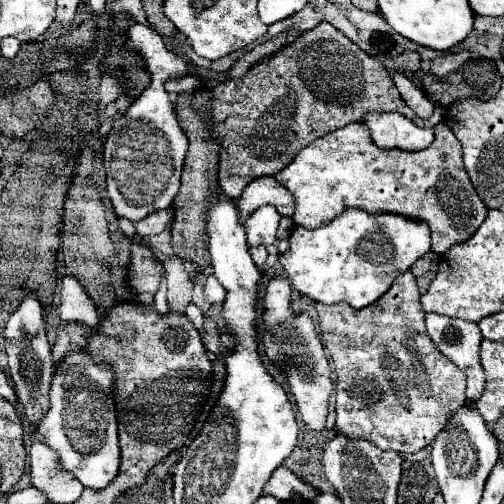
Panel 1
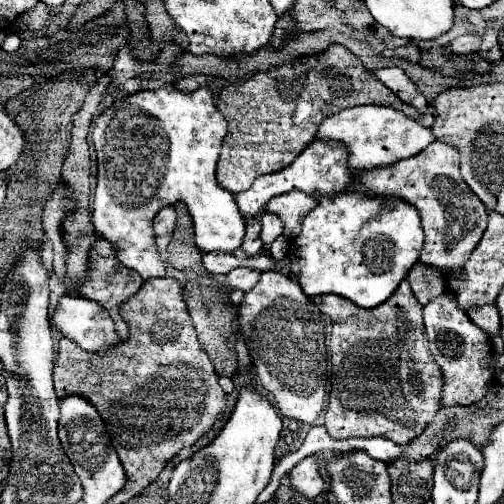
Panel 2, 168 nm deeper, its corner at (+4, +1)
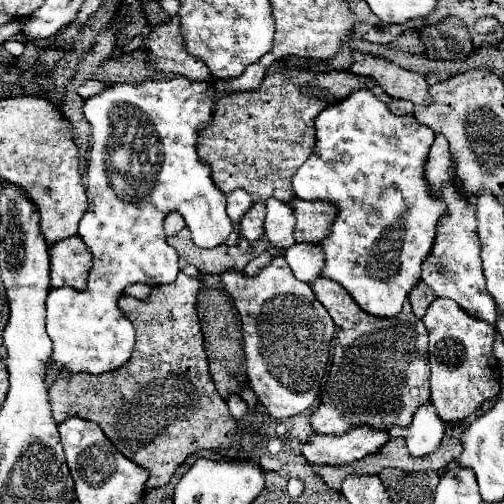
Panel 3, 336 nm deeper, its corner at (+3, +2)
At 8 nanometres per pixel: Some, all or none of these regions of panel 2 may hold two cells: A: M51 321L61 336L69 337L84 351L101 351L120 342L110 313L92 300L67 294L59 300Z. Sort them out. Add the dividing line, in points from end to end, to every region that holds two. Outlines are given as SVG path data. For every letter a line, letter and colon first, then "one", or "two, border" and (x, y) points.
A: one

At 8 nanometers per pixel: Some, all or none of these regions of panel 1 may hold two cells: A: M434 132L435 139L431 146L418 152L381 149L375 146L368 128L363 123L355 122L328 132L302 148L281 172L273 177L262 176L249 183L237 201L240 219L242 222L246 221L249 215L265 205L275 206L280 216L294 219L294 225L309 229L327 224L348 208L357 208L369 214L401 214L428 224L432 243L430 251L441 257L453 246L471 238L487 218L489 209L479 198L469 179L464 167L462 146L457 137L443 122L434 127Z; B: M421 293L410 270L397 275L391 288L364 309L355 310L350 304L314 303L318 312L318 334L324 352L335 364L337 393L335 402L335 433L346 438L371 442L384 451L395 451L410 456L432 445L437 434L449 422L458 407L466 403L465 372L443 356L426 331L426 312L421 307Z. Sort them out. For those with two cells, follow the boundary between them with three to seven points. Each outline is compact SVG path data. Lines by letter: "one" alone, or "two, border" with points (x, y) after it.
A: two, border (271, 177), (293, 196), (295, 203), (294, 218)
B: one

